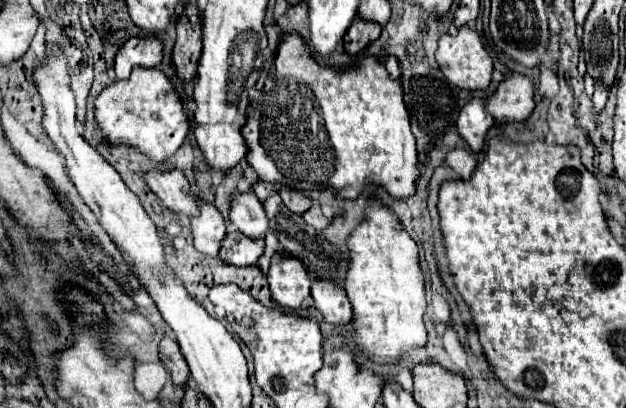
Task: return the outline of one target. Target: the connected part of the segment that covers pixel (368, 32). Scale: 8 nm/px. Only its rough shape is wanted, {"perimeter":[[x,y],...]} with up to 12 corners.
{"perimeter":[[356,18],[344,36],[344,52],[360,54],[382,28]]}

